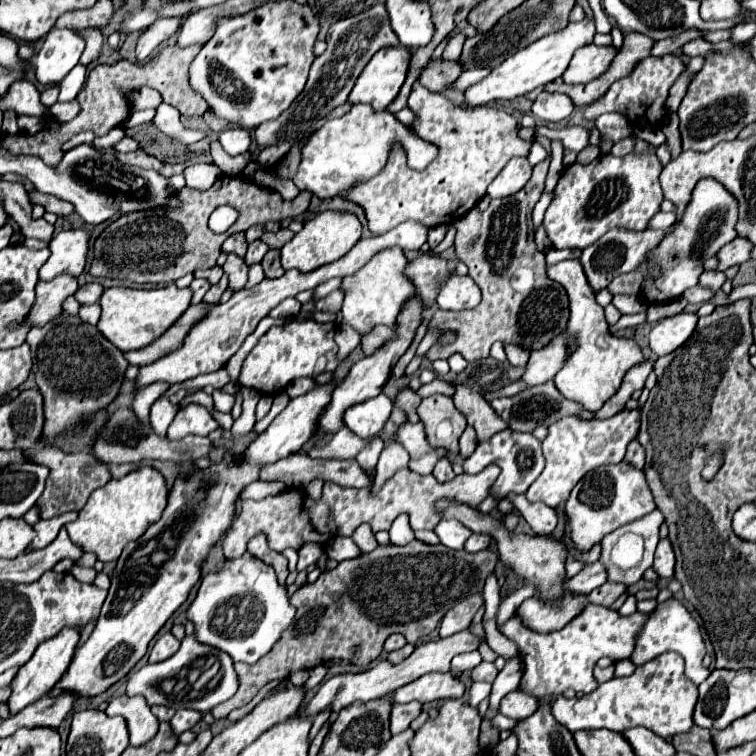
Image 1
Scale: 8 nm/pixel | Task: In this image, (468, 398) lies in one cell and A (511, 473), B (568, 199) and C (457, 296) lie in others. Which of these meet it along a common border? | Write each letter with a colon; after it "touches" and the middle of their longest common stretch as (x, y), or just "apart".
A: touches (492, 435)
B: apart
C: apart

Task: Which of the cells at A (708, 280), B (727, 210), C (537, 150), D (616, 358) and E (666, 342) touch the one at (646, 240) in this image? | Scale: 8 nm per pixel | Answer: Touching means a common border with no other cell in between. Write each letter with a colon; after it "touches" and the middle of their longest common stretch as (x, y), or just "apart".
A: apart
B: touches (649, 250)
C: apart
D: touches (585, 276)
E: apart

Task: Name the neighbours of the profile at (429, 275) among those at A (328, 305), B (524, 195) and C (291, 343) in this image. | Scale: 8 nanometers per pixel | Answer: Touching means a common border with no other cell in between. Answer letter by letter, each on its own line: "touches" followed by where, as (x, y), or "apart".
A: apart
B: touches (431, 317)
C: apart

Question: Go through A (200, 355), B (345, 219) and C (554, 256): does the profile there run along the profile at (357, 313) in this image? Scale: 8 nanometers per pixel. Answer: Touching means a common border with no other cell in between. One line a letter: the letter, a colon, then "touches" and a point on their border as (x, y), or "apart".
A: touches (373, 256)
B: apart
C: apart

